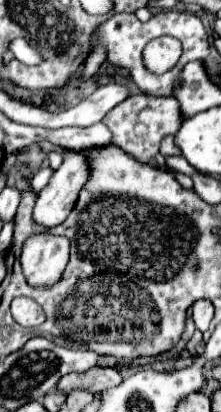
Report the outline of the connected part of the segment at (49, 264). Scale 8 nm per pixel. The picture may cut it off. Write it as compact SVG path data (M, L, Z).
M38 233L22 247L22 271L30 287L52 287L62 279L70 243L66 237Z

